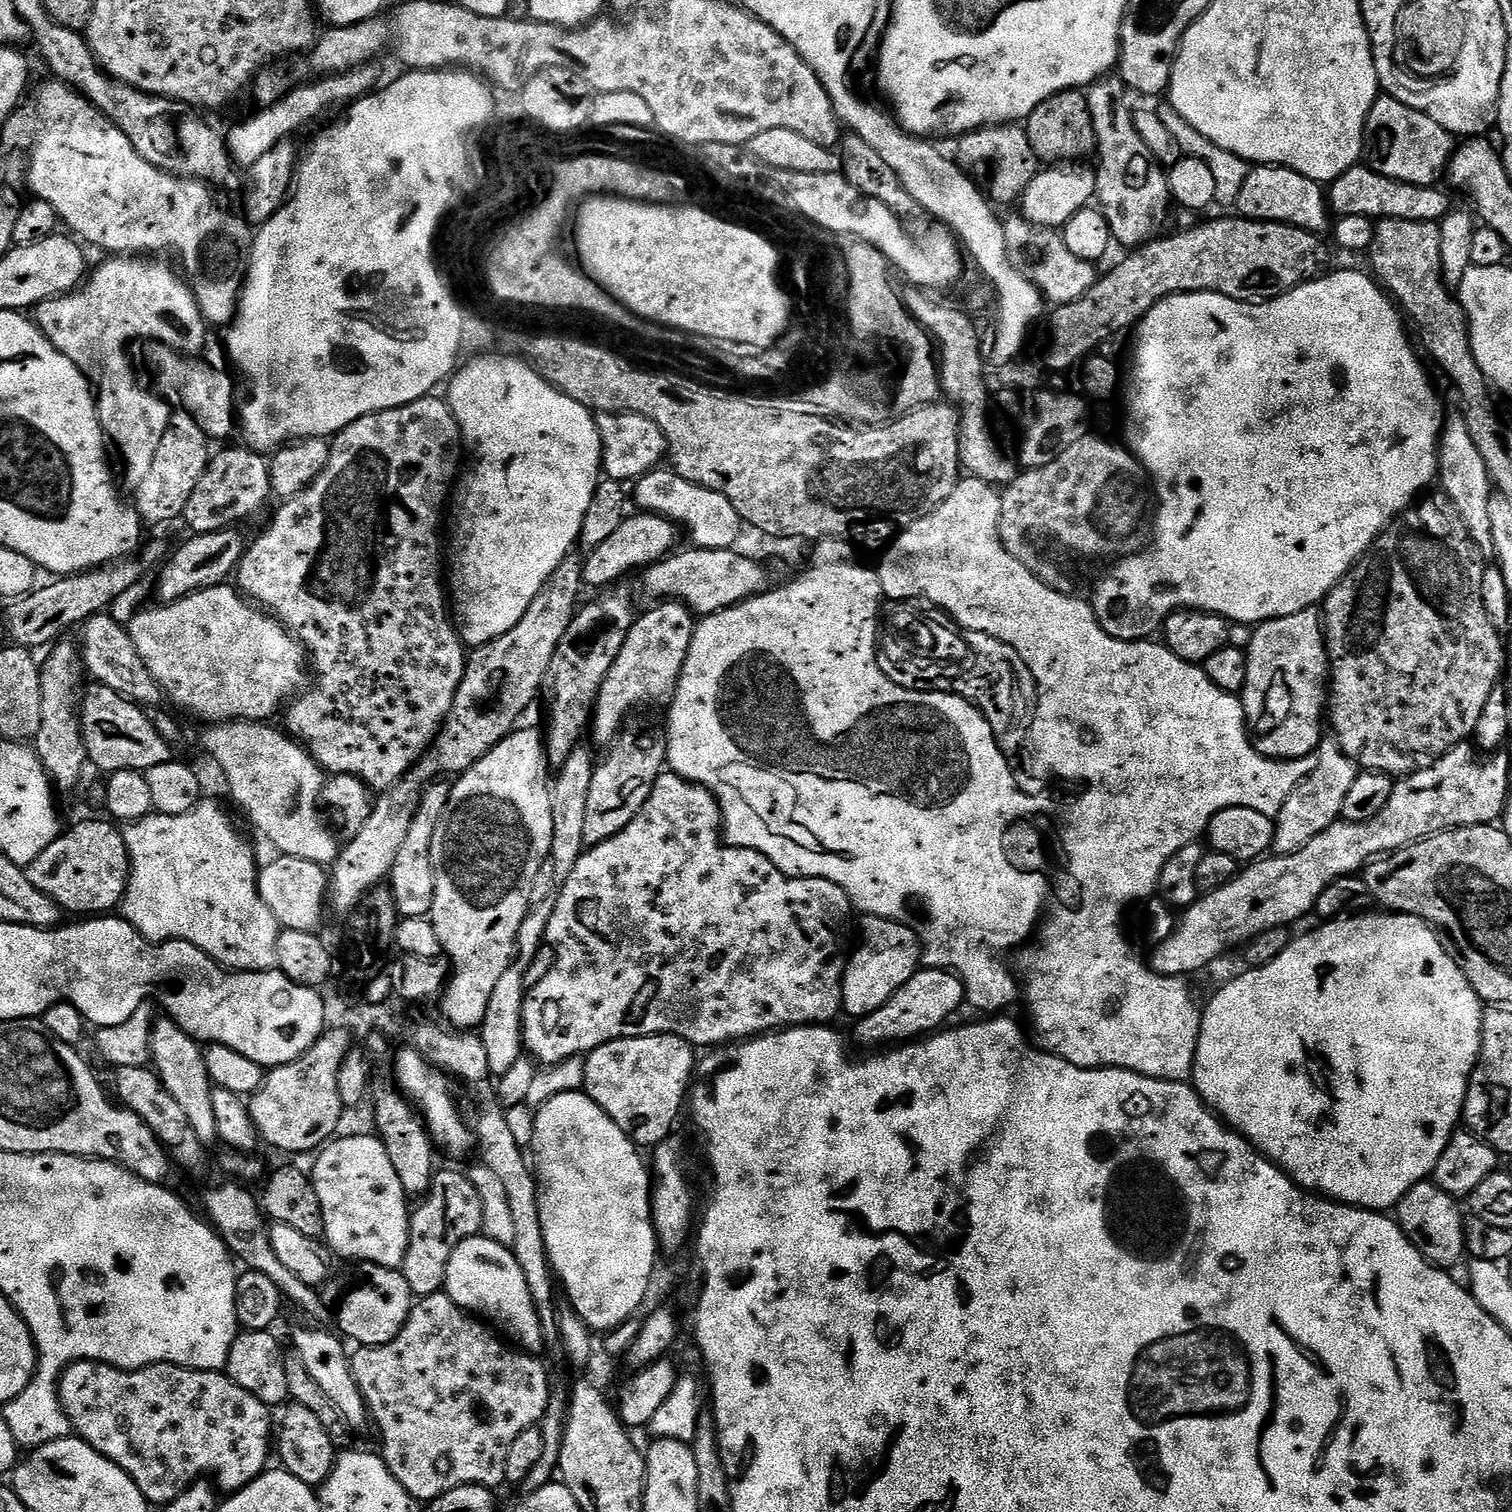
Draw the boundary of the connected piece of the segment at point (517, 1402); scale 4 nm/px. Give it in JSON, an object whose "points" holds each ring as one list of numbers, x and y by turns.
{"points":[[441,1290,429,1296,419,1297,413,1303,412,1312,406,1318,406,1326,402,1326,402,1330,393,1340,373,1348,360,1346,355,1349,356,1352,351,1353,354,1382,358,1382,358,1390,362,1390,362,1398,368,1407,371,1423,374,1428,376,1424,377,1430,380,1431,379,1455,384,1457,390,1474,394,1474,394,1478,398,1478,398,1482,402,1482,404,1489,418,1502,439,1500,442,1494,467,1484,477,1484,493,1490,499,1489,499,1484,505,1483,506,1454,510,1454,510,1445,514,1443,514,1438,518,1438,518,1434,522,1434,522,1430,537,1427,544,1419,544,1412,548,1408,550,1387,548,1388,548,1372,544,1369,543,1362,536,1360,540,1358,535,1355,509,1346,495,1331,492,1331,493,1333,488,1331,492,1330,487,1323,481,1322,475,1315,459,1308,448,1296,448,1293]]}

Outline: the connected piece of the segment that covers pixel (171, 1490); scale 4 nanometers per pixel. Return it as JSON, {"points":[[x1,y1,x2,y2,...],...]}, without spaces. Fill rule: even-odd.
{"points":[[77,1360,69,1363,68,1367,60,1374,60,1405,64,1407,64,1412,68,1420,72,1423,72,1432,81,1440,85,1440,98,1454,110,1458,121,1468,129,1478,138,1486,138,1490,148,1499,149,1505,163,1506,170,1503,178,1494,182,1494,194,1483,211,1478,215,1487,221,1493,231,1494,240,1491,250,1482,254,1482,269,1467,268,1455,274,1452,274,1416,270,1413,269,1405,263,1404,254,1394,242,1390,223,1371,203,1372,193,1368,180,1368,177,1364,152,1364,148,1368,134,1368,125,1370,115,1368,113,1364,107,1364,101,1360]]}

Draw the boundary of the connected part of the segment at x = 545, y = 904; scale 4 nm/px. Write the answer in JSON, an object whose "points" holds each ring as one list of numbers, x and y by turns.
{"points":[[552,893,529,909,516,939,516,957,506,968,506,974,502,974,498,986,494,986,494,994,490,994,490,1006,486,1006,486,1018,479,1026,478,1035,482,1046,486,1046,486,1058,490,1061,493,1077,498,1078,506,1074,506,1070,510,1070,510,1066,514,1066,514,1062,518,1062,518,1058,525,1051,524,1027,522,1026,522,1010,526,995,524,975,527,974,530,963,534,962,538,950,545,943,550,917,556,905,556,897,557,895]]}

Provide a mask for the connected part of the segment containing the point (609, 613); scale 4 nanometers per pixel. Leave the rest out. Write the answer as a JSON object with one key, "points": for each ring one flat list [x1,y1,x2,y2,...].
{"points":[[620,587,605,591,600,594,605,596,590,601,588,605,585,603,577,611,566,634,562,634,562,642,558,642,558,650,554,650,550,670,546,670,542,704,544,700,548,707,548,732,543,733,543,738,544,752,548,755,548,763,553,769,566,766,566,758,570,758,570,754,574,754,574,750,581,747,583,740,580,739,583,736,585,739,589,731,602,682,606,682,606,674,610,674,614,658,622,654,626,634,630,634,630,630,636,625,638,607,636,608,632,601,632,592,628,588]]}

